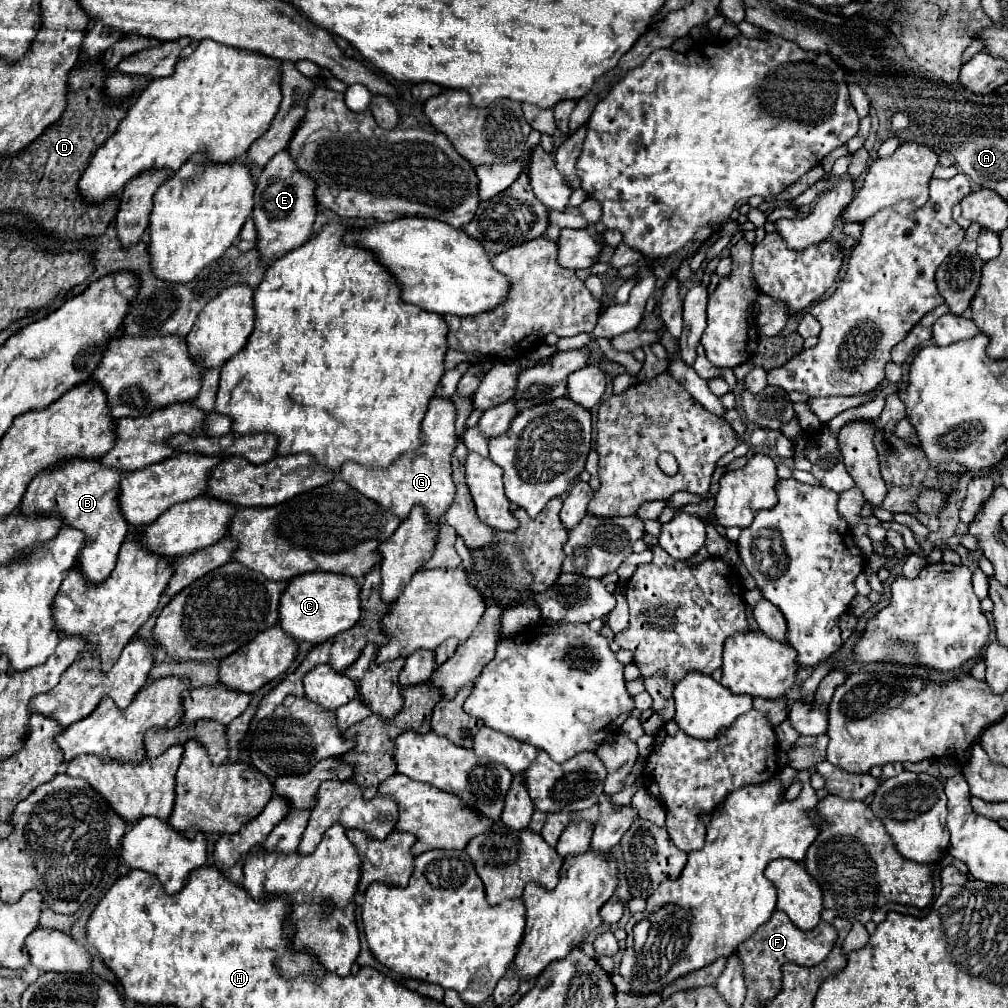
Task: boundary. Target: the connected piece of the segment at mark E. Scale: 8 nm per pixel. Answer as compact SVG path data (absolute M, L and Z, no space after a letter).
M287 151L277 153L261 171L255 189L255 207L253 221L257 225L257 245L259 261L269 265L275 257L283 257L291 249L301 247L301 243L309 241L311 227L315 223L315 197L313 197L313 181L309 181L297 165L291 161Z

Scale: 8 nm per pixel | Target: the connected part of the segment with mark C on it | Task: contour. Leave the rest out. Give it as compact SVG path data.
M305 573L287 583L279 601L279 627L295 641L321 643L351 629L359 619L361 585L353 577L335 573Z

